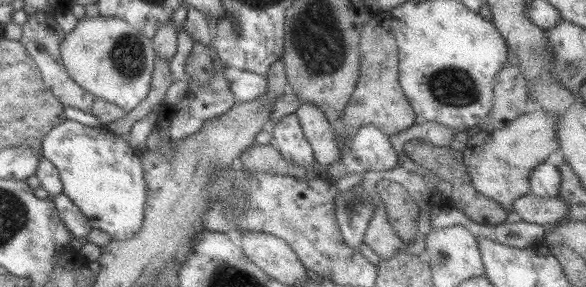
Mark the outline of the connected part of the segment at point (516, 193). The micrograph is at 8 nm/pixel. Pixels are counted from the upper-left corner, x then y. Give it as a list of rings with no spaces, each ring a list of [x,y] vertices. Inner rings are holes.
[[[529,109],[503,129],[485,133],[480,131],[467,138],[462,153],[462,163],[471,177],[473,188],[486,198],[494,200],[508,212],[520,197],[529,194],[529,176],[531,170],[546,161],[551,152],[558,151],[556,140],[556,122],[554,116],[544,110]]]

